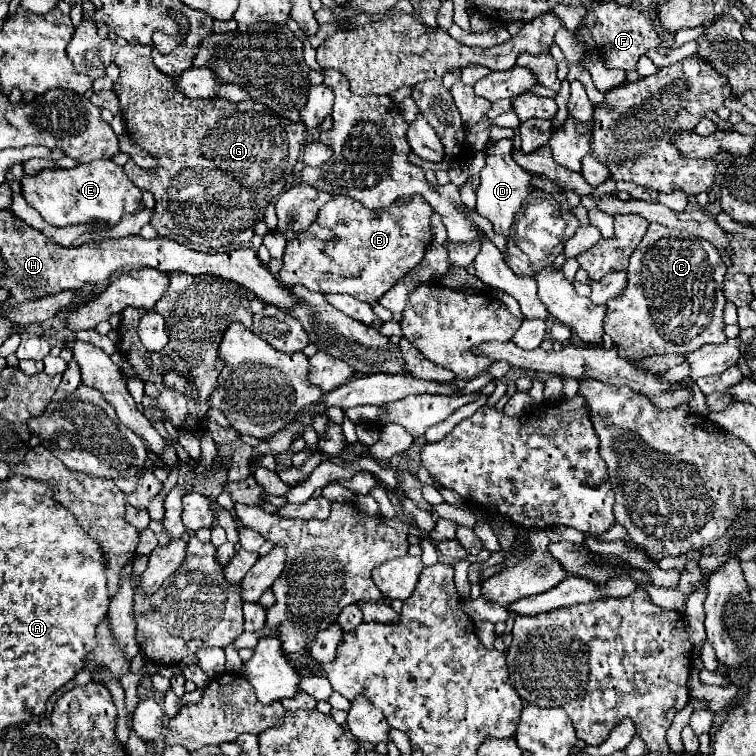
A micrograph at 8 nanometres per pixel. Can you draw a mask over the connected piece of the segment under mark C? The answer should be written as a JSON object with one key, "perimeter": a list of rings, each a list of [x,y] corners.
{"perimeter":[[[649,224],[643,242],[629,258],[629,286],[621,298],[607,302],[603,330],[619,346],[619,352],[635,362],[651,354],[685,354],[703,344],[725,342],[721,282],[725,262],[717,248],[703,238],[669,230],[661,224]]]}

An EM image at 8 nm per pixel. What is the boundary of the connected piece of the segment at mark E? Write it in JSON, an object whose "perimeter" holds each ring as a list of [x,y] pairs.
{"perimeter":[[[93,160],[69,170],[47,168],[35,176],[23,176],[21,186],[27,204],[33,206],[41,218],[53,226],[93,222],[115,226],[123,214],[135,214],[141,210],[143,192],[127,178],[123,166],[117,166],[113,160]]]}

